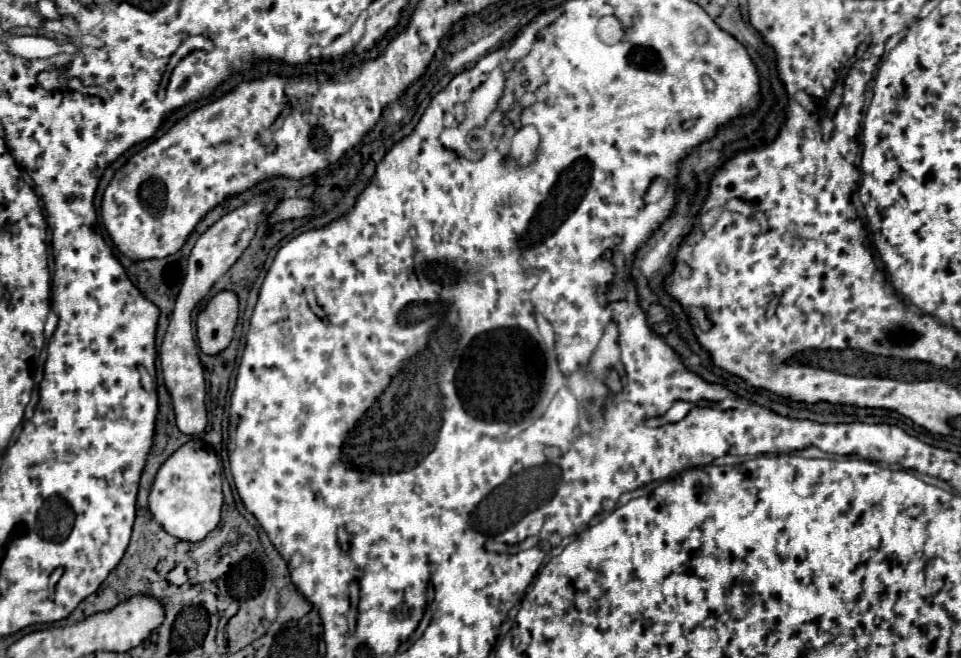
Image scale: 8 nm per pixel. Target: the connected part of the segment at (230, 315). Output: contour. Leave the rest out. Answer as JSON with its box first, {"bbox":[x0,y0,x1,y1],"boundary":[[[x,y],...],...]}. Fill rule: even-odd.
{"bbox":[198,292,238,354],"boundary":[[[234,292],[216,294],[198,316],[198,340],[204,354],[218,354],[228,348],[238,318],[238,296]]]}

